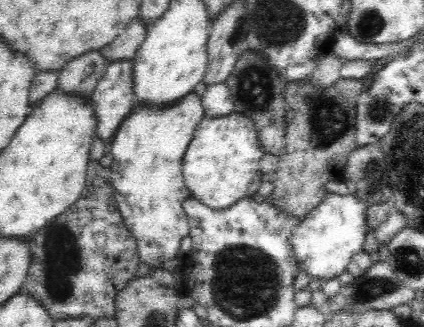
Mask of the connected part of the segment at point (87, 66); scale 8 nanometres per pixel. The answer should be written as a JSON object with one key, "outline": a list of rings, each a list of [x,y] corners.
{"outline":[[[98,49],[85,51],[60,67],[58,86],[66,93],[92,97],[96,83],[105,73],[108,61]]]}

